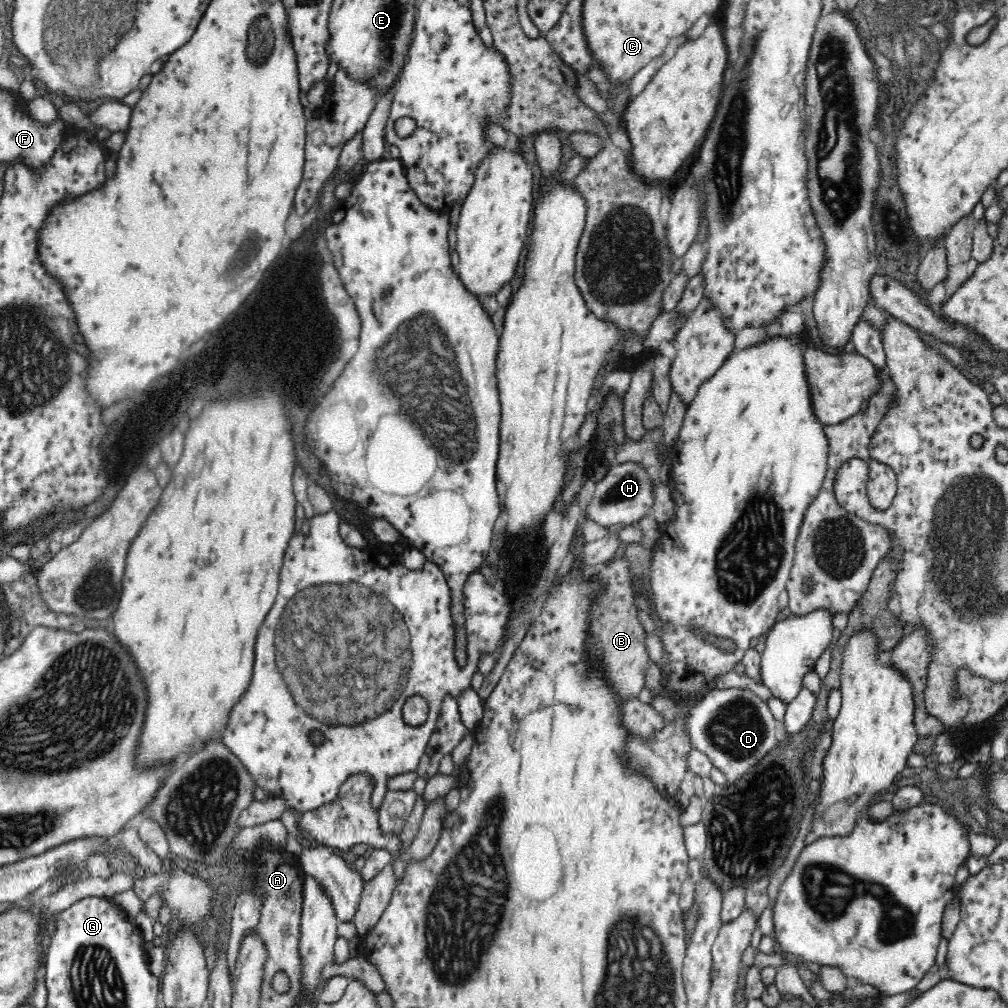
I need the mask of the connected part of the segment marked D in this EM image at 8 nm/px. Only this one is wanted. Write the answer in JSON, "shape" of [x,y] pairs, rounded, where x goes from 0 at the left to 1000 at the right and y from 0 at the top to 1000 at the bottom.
{"shape":[[[707,683],[688,699],[685,710],[681,712],[681,721],[688,742],[705,752],[707,760],[719,769],[721,777],[732,775],[772,737],[771,714],[764,706],[761,696],[742,683]]]}

